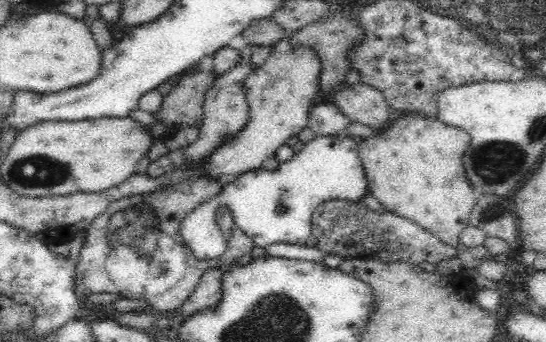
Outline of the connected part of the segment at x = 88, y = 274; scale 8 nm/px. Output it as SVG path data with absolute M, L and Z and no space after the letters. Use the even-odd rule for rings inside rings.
M123 198L119 201L112 202L108 210L100 215L96 220L92 221L87 227L87 235L85 236L85 243L81 248L79 258L77 259L77 266L75 271L76 295L81 303L84 303L84 295L86 293L108 293L114 291L110 287L110 279L106 275L104 263L108 257L108 219L112 213L120 211L126 207L126 201L130 199Z

